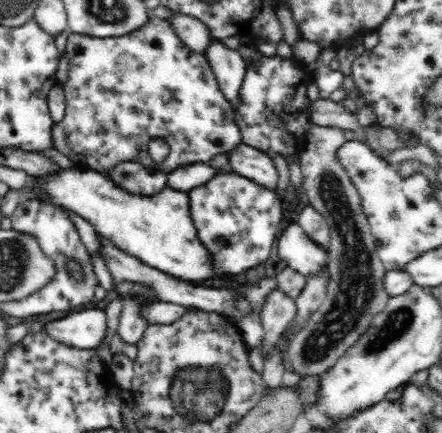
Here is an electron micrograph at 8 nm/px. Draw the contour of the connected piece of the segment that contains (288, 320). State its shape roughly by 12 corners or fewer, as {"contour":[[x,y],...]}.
{"contour":[[274,289],[261,312],[263,356],[294,322],[295,300]]}

